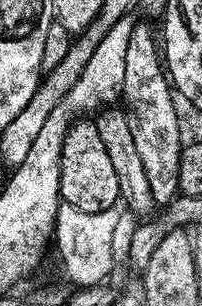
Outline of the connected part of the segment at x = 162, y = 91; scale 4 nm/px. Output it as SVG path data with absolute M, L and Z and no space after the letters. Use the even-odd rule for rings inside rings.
M142 20L136 21L129 36L129 48L125 52L125 82L121 102L125 107L134 143L137 144L137 153L141 156L142 167L145 168L146 179L149 180L152 200L157 204L166 204L179 194L177 168L185 137L183 138L182 132L179 131L179 110L175 107L177 98L161 63L156 33L154 36Z

